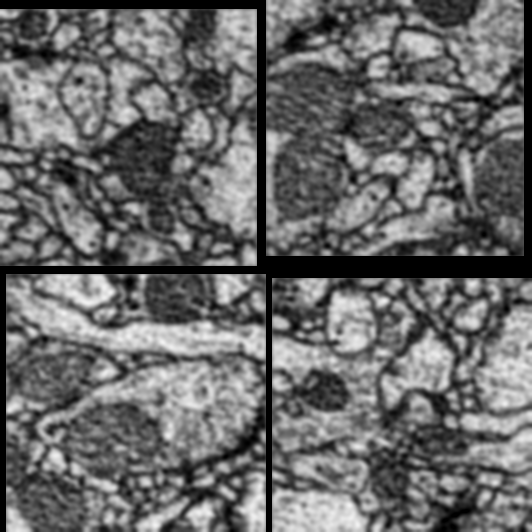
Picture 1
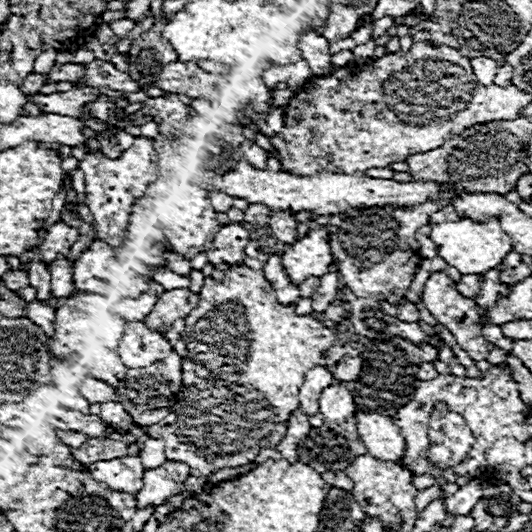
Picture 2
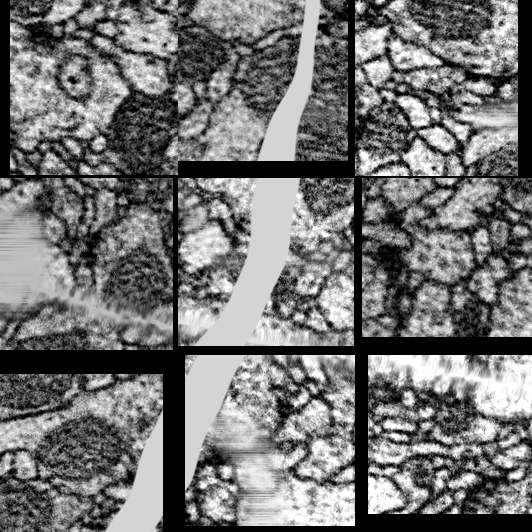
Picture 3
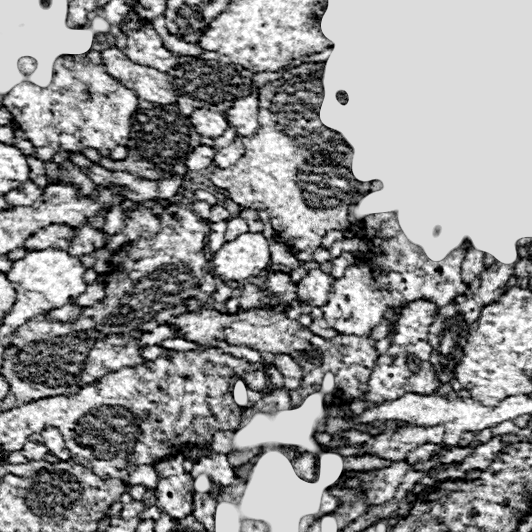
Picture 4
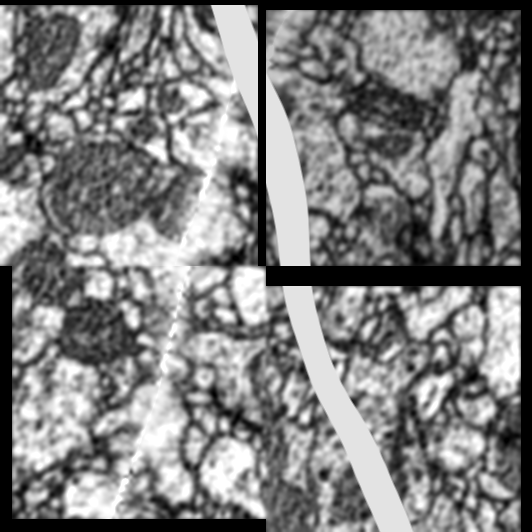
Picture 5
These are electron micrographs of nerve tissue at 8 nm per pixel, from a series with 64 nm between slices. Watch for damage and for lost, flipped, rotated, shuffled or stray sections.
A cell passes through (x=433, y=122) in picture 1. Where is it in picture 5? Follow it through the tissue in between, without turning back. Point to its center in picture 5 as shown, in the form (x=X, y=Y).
(x=169, y=69)

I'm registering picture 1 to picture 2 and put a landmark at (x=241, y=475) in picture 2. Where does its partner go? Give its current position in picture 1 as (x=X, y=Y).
(x=291, y=41)

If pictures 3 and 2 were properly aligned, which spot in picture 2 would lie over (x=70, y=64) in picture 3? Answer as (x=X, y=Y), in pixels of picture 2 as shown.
(x=456, y=448)

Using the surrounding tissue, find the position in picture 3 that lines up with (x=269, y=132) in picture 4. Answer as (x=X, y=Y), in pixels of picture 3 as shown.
(x=240, y=105)

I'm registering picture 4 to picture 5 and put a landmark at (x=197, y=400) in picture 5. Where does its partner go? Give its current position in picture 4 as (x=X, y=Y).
(x=114, y=231)

